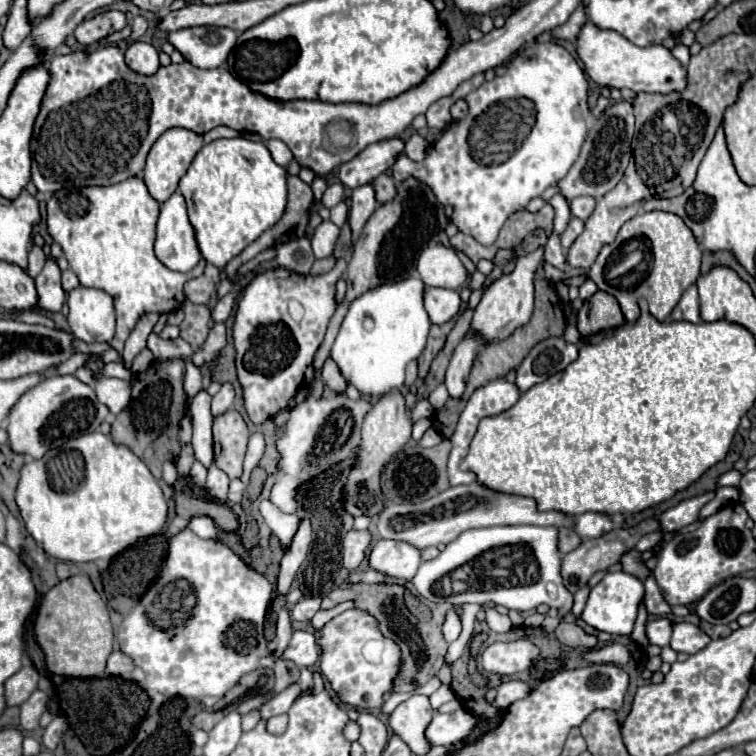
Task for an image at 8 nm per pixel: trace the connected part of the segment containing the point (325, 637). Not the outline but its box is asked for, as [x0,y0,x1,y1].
[317,608,401,708]

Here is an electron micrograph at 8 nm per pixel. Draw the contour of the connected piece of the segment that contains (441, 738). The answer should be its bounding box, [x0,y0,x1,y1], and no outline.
[425,708,475,748]

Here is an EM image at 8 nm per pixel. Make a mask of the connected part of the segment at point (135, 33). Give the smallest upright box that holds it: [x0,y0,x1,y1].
[127,16,149,42]

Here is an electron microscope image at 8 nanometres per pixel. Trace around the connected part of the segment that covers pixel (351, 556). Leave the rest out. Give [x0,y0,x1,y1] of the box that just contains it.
[343,530,371,570]

